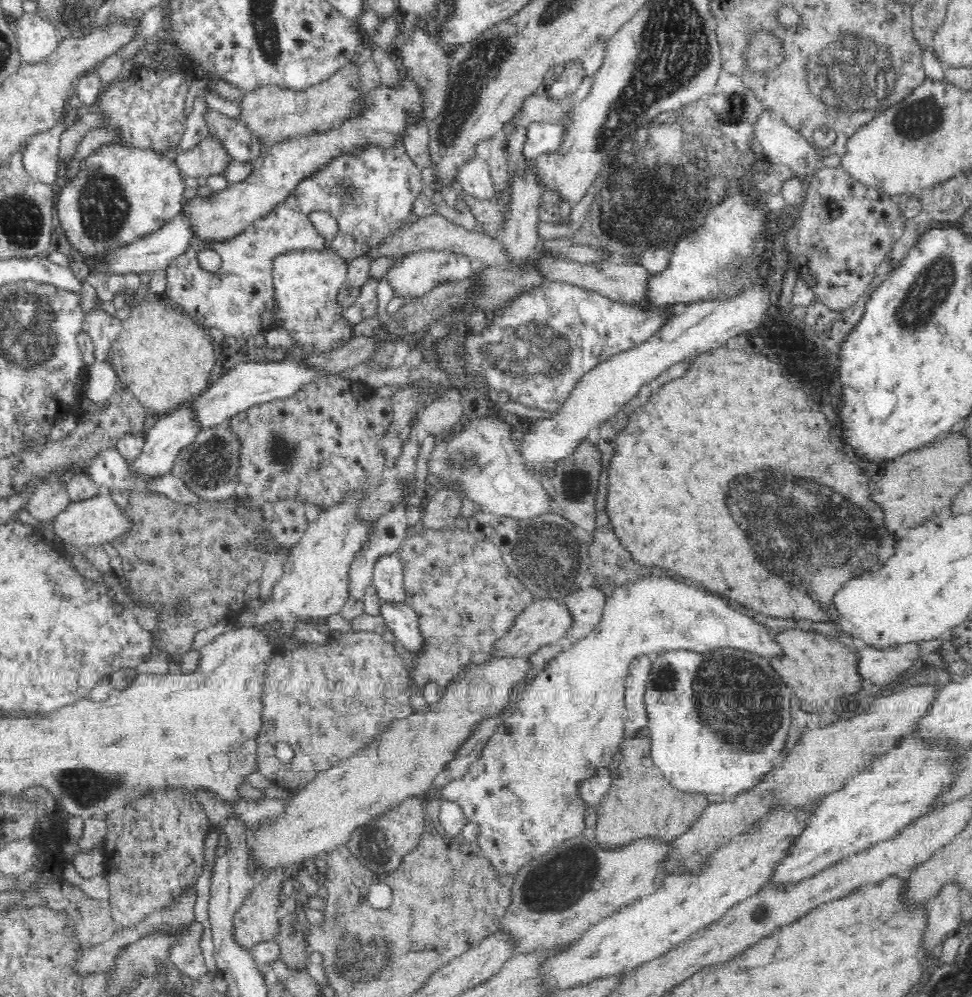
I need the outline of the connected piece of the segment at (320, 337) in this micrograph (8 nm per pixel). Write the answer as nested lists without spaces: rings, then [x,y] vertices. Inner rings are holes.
[[[298,249],[275,256],[272,274],[280,312],[275,328],[284,328],[301,350],[301,354],[322,352],[352,340],[352,325],[342,316],[344,307],[337,302],[337,294],[348,273],[348,261],[332,250]]]

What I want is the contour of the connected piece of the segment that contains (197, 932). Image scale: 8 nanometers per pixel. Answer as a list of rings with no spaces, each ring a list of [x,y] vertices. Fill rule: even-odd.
[[[194,921],[184,938],[180,938],[180,944],[172,948],[171,963],[182,972],[184,978],[190,980],[208,980],[210,968],[204,964],[204,954],[200,947],[202,924]]]

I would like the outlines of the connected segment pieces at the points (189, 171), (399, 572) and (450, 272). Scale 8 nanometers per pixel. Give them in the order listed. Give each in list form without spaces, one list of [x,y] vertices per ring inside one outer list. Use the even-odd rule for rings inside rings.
[[[206,136],[200,144],[189,150],[182,151],[173,160],[183,178],[207,178],[211,174],[220,174],[230,162],[221,144],[215,142],[211,136]]]
[[[397,553],[383,554],[373,566],[373,586],[380,601],[405,601],[403,590],[403,568]]]
[[[424,249],[402,256],[400,262],[396,262],[388,274],[384,277],[386,282],[396,288],[396,292],[402,292],[410,298],[418,298],[426,294],[437,285],[466,279],[473,274],[474,263],[462,253],[453,253],[440,249]],[[404,257],[404,258],[403,258]]]

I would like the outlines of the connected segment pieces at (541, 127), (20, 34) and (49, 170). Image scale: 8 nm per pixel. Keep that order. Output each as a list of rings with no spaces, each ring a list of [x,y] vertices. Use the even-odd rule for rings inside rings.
[[[564,110],[562,118],[558,121],[545,122],[533,121],[527,123],[526,144],[524,144],[524,153],[532,161],[536,161],[542,154],[554,154],[562,148],[564,136],[568,130],[568,124],[572,122],[571,110]]]
[[[22,13],[14,22],[22,63],[37,63],[54,52],[61,40],[55,22],[45,13]]]
[[[63,125],[31,136],[22,152],[22,162],[26,172],[34,180],[55,186],[59,166],[59,142]]]

